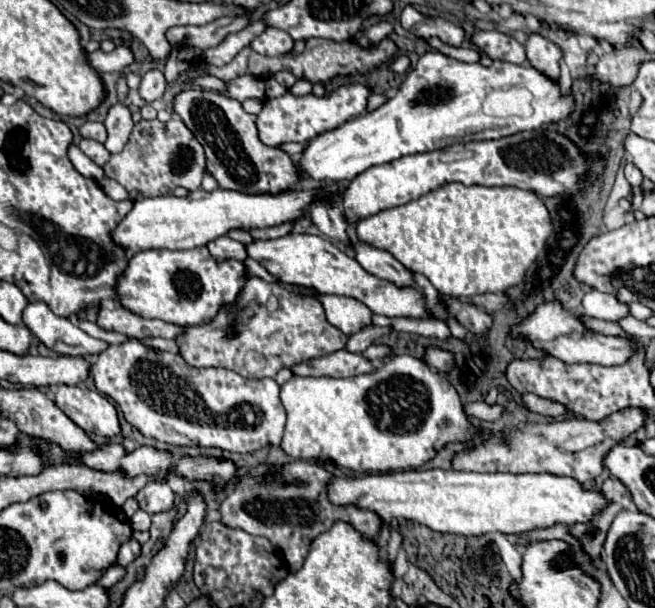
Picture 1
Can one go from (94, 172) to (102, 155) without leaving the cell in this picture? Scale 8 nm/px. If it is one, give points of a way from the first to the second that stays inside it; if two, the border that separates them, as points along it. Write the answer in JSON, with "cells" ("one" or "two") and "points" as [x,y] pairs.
{"cells":"two","points":[[77,143],[80,149],[94,163],[103,167]]}

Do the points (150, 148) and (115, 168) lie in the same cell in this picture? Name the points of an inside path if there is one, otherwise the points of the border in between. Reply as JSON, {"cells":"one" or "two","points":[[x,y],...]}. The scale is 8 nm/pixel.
{"cells":"one","points":[[134,158]]}

